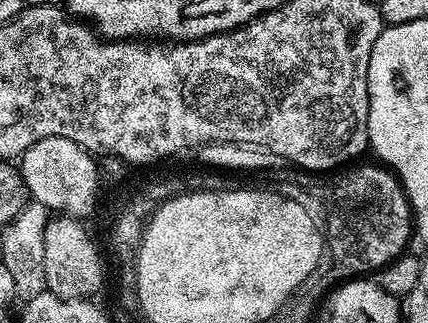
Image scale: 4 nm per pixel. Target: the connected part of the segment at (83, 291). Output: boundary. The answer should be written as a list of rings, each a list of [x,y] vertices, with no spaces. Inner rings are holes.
[[[69,215],[55,216],[44,231],[44,275],[46,289],[63,301],[93,298],[102,285],[102,257],[81,220]]]

